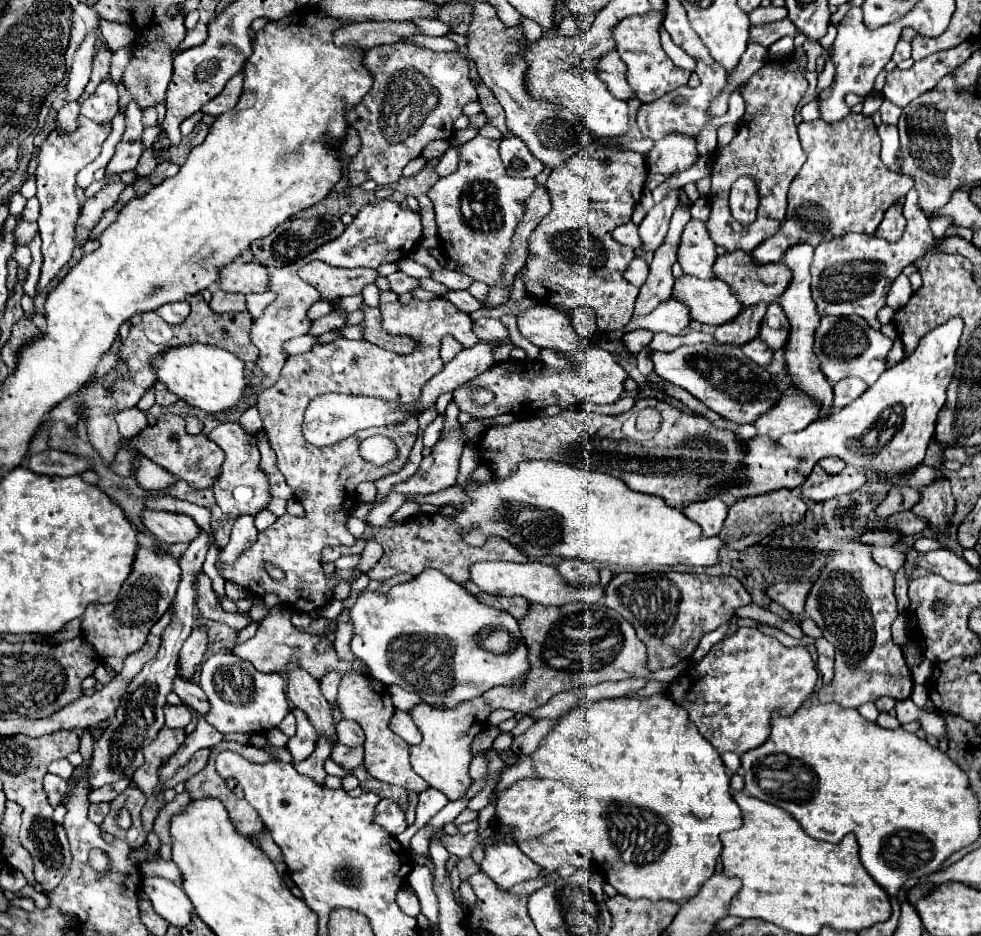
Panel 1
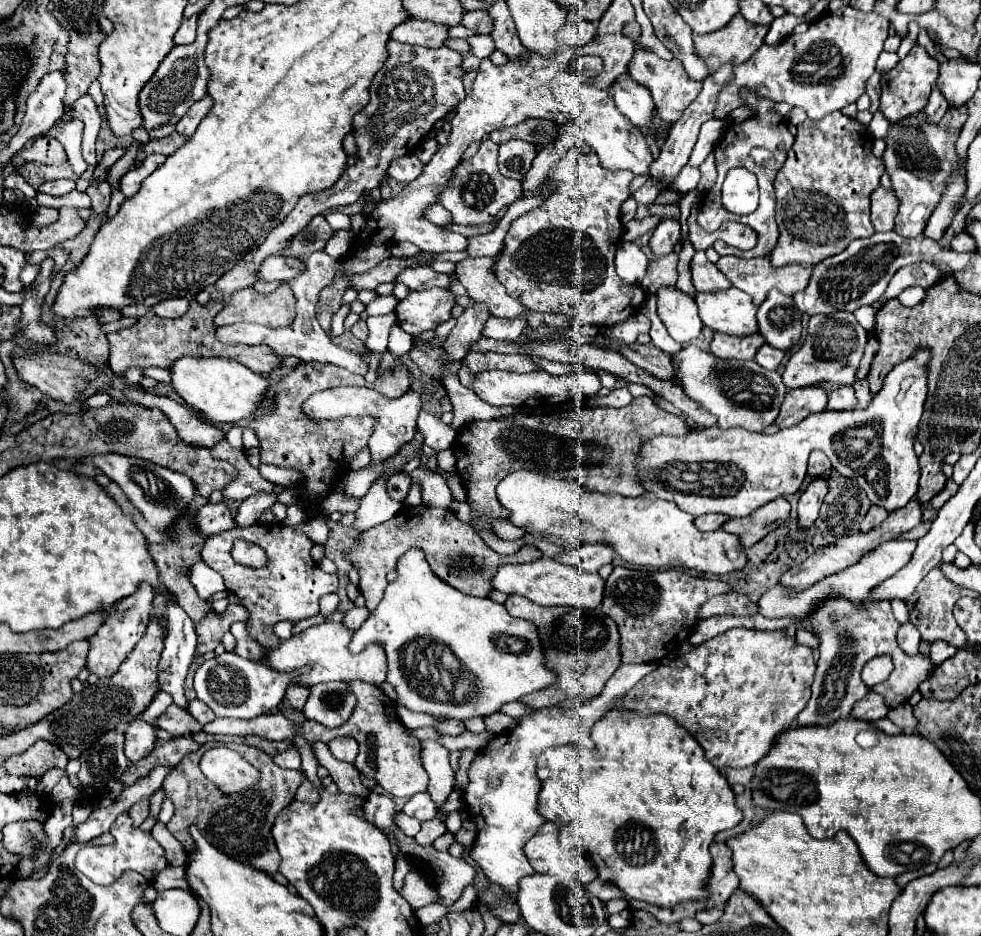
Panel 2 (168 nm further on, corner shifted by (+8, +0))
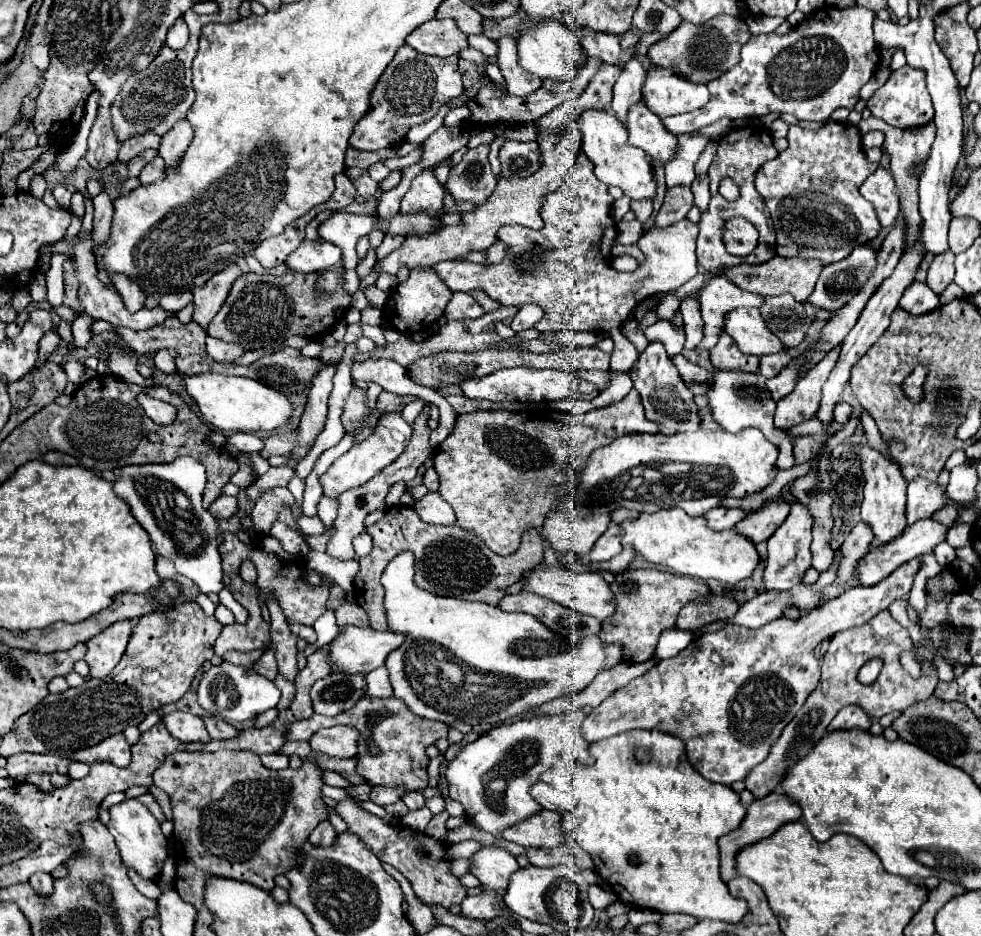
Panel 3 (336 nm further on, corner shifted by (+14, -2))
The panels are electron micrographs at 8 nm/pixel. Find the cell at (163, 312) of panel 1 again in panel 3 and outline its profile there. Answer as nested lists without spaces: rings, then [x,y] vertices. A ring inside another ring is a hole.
[[[180,292],[180,294],[168,294],[160,298],[160,308],[166,312],[178,312],[182,310],[188,302],[192,302],[192,292]]]

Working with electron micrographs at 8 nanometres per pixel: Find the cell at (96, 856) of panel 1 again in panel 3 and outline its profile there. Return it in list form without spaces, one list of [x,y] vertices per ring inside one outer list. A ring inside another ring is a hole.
[[[124,800],[120,804],[110,806],[110,820],[106,824],[108,832],[114,836],[114,842],[120,852],[120,860],[126,868],[132,868],[142,878],[158,878],[162,872],[162,864],[168,856],[166,852],[166,836],[160,830],[158,820],[140,804],[138,800]]]

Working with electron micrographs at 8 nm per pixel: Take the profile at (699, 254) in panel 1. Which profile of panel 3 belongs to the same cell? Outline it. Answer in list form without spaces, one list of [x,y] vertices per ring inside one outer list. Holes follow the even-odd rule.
[[[714,278],[700,288],[698,302],[702,306],[702,318],[704,318],[704,340],[698,344],[698,348],[710,350],[718,342],[724,316],[730,310],[740,308],[740,306],[758,308],[762,304],[762,296],[740,290],[734,284],[730,284],[726,278]]]

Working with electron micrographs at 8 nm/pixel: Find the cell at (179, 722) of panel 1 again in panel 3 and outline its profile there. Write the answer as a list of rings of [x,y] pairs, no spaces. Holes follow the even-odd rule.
[[[174,710],[174,712],[166,714],[162,720],[164,720],[164,726],[168,728],[168,732],[182,742],[208,742],[210,740],[200,716]]]

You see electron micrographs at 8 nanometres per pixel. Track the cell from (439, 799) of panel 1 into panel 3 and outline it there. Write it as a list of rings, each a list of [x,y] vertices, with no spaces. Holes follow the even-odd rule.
[[[424,806],[424,808],[418,808],[418,810],[410,810],[400,822],[402,822],[402,826],[406,826],[410,830],[424,832],[428,822],[430,822],[430,818],[432,818],[432,812]]]

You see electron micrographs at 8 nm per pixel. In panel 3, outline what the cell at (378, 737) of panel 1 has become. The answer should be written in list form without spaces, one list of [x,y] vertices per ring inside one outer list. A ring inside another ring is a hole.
[[[362,696],[354,708],[338,714],[338,716],[328,717],[320,714],[313,714],[308,720],[292,722],[288,726],[288,732],[284,732],[284,740],[304,740],[308,742],[312,734],[320,728],[328,726],[352,726],[360,732],[358,740],[358,764],[356,772],[370,784],[370,786],[388,786],[388,788],[402,788],[404,792],[414,792],[422,790],[428,786],[428,756],[424,752],[426,746],[434,744],[438,738],[444,738],[448,734],[448,726],[436,720],[426,720],[420,716],[414,716],[408,708],[404,708],[404,702],[396,698],[372,698],[372,696]]]

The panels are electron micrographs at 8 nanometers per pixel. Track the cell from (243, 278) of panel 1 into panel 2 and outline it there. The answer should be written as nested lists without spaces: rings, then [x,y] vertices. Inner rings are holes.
[[[270,256],[260,266],[260,280],[292,280],[304,270],[304,260],[296,256]]]

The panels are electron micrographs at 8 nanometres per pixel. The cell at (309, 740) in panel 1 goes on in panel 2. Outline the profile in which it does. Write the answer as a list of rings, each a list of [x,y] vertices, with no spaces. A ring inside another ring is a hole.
[[[290,748],[286,752],[276,754],[274,756],[274,762],[280,768],[294,768],[294,770],[298,770],[300,768],[300,752],[296,748]]]

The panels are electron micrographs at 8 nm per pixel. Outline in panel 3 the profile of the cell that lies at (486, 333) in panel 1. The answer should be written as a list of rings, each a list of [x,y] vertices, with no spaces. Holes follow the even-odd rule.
[[[528,304],[528,306],[524,306],[524,308],[514,316],[514,320],[510,322],[510,328],[512,328],[516,334],[520,334],[520,332],[532,328],[540,318],[542,318],[542,308],[536,306],[536,304]]]

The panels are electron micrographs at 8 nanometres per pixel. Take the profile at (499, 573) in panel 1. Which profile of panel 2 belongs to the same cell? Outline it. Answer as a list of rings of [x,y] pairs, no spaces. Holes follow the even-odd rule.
[[[542,556],[530,564],[502,566],[494,576],[494,588],[506,594],[518,594],[540,606],[580,606],[598,608],[604,598],[604,580],[598,574],[584,572],[582,568],[562,564],[548,556]]]

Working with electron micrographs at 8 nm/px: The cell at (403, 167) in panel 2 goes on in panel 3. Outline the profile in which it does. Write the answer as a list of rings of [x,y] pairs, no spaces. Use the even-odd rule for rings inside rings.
[[[376,162],[376,164],[372,164],[370,168],[368,168],[368,174],[370,174],[370,178],[372,180],[376,180],[376,182],[382,182],[384,178],[388,178],[388,174],[390,174],[392,170],[386,166],[386,164],[382,164],[382,162]]]

